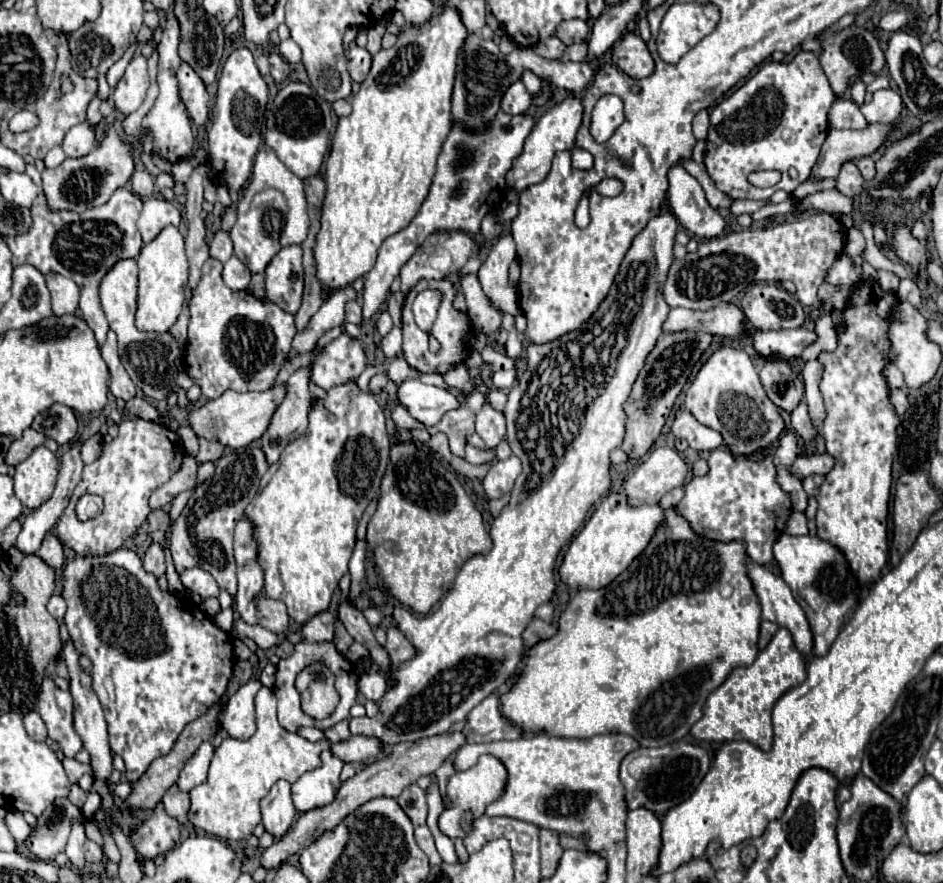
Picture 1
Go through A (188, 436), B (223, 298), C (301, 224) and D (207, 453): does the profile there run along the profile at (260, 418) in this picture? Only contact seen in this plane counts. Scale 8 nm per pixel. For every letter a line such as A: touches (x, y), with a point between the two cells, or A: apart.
A: touches (193, 430)
B: touches (239, 391)
C: apart
D: touches (214, 440)

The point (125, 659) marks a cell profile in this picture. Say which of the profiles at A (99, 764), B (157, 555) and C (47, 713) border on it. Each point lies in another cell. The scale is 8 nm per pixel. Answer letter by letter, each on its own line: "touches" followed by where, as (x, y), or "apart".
A: touches (102, 712)
B: touches (147, 571)
C: apart

